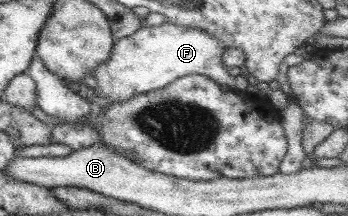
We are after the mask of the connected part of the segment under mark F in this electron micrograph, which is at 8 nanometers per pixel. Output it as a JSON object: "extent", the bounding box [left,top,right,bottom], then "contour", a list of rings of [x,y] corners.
{"extent":[88,22,234,105],"contour":[[[170,22],[141,26],[130,36],[113,42],[108,58],[89,76],[88,87],[94,90],[97,97],[108,99],[109,105],[124,103],[138,94],[159,90],[187,75],[206,76],[218,86],[233,88],[234,77],[227,73],[221,61],[224,49],[213,36],[197,28],[186,28]]]}

